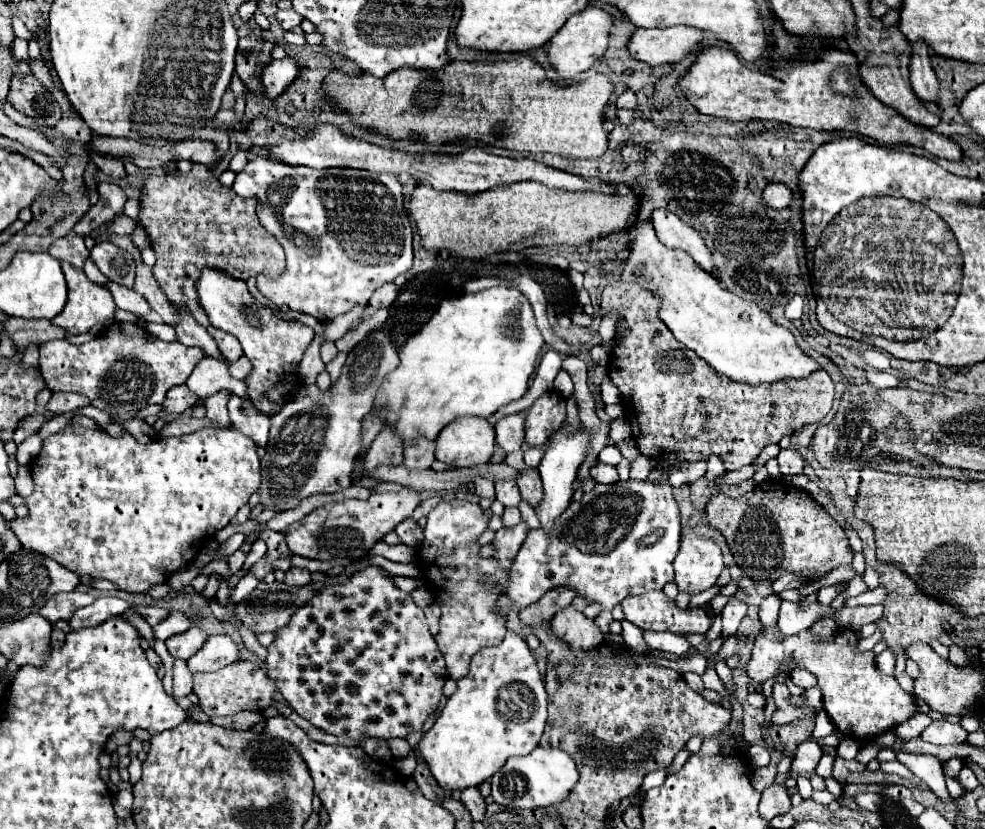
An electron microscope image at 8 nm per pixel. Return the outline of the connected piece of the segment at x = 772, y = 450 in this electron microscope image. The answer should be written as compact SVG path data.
M769 444L763 448L763 452L753 460L753 466L763 466L769 458L775 458L779 454L779 446L777 444Z

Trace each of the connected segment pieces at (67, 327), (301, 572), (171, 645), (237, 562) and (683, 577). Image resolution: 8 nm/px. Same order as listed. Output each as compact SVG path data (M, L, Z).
M61 262L67 280L67 304L53 318L55 326L61 326L69 336L85 334L95 324L105 324L115 314L115 302L107 288L93 284L83 270L73 270L67 262Z
M291 568L287 574L285 574L285 582L289 586L305 586L311 582L311 574L309 570L305 568Z
M193 626L183 634L175 634L175 636L167 638L165 644L167 644L167 650L173 658L185 658L187 660L189 656L193 656L203 646L205 638L207 638L207 634L201 628Z
M243 544L235 554L231 554L229 558L227 558L227 564L229 564L229 570L231 570L231 574L237 574L241 568L243 568L243 564L245 564L245 558L247 558L247 552L251 550L251 544Z
M685 534L681 538L681 550L673 564L675 584L679 592L689 596L715 586L723 570L719 546L713 540L701 540L693 534Z

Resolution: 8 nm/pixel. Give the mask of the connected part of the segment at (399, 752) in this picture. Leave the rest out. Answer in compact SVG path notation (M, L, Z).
M403 738L387 740L387 744L389 744L391 752L393 752L393 758L403 758L403 756L407 756L407 754L411 752L411 746L409 746L407 740L403 740Z

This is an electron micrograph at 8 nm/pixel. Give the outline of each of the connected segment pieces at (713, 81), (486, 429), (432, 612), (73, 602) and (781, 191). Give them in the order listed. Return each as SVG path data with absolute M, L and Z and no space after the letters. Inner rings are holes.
M703 48L699 50L697 60L679 80L677 88L679 94L687 98L701 114L711 114L733 122L777 120L813 130L849 130L881 144L911 144L945 160L961 160L961 148L953 140L937 134L931 128L913 126L907 118L897 114L897 110L879 102L869 90L859 92L861 98L835 94L827 84L829 76L837 68L857 70L859 64L851 52L831 48L821 50L815 62L787 64L787 80L779 80L771 74L747 70L733 52L725 52L723 48Z
M461 416L437 436L435 458L453 468L487 464L495 452L495 430L485 418Z
M431 604L425 608L425 616L427 616L427 622L429 622L429 628L431 628L431 634L435 636L437 630L439 630L439 618L441 618L441 610L437 604Z
M65 592L65 594L55 594L53 598L47 600L47 604L39 610L39 614L49 620L51 624L57 620L71 620L73 612L91 604L95 598L87 592Z
M767 184L767 188L763 190L763 200L769 208L787 208L791 202L791 190L787 190L787 186L783 184Z

